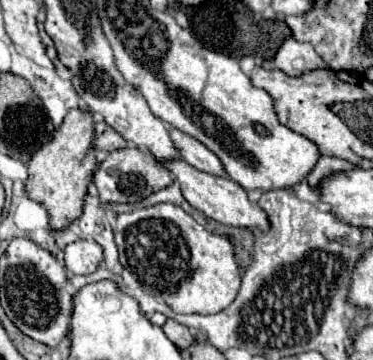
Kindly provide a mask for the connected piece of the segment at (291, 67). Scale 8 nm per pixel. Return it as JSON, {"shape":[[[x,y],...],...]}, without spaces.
{"shape":[[[287,38],[279,52],[273,58],[275,68],[279,68],[281,72],[289,74],[289,76],[301,76],[307,70],[313,68],[327,68],[325,62],[315,54],[313,46],[307,42],[297,42],[293,38]]]}

